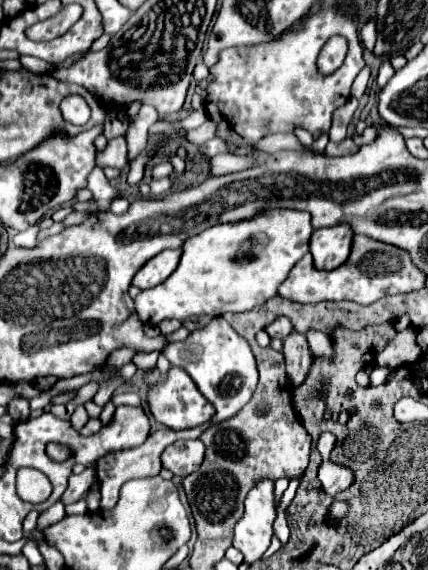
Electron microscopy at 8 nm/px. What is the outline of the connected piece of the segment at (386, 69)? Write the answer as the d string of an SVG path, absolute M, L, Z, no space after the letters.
M385 60L379 68L379 74L376 79L377 84L380 89L382 89L390 78L395 74L395 69L392 67L391 63L388 60Z

